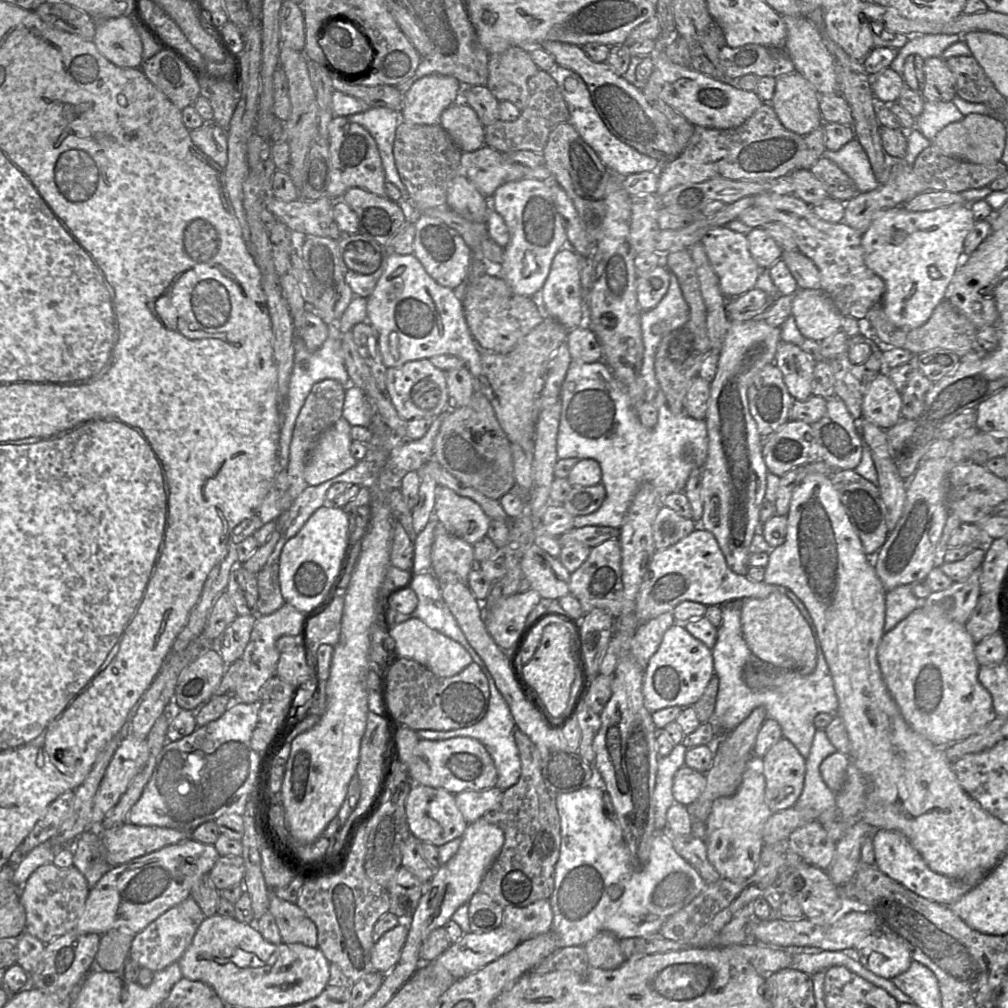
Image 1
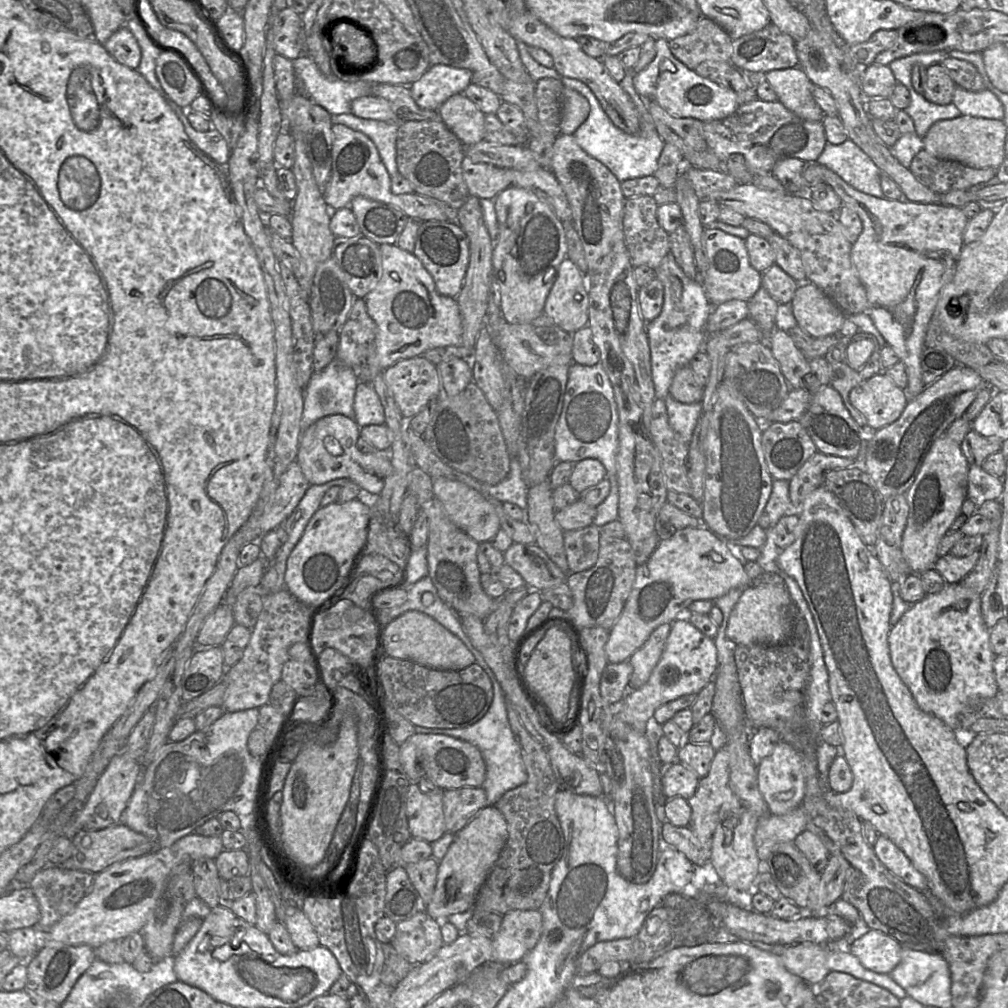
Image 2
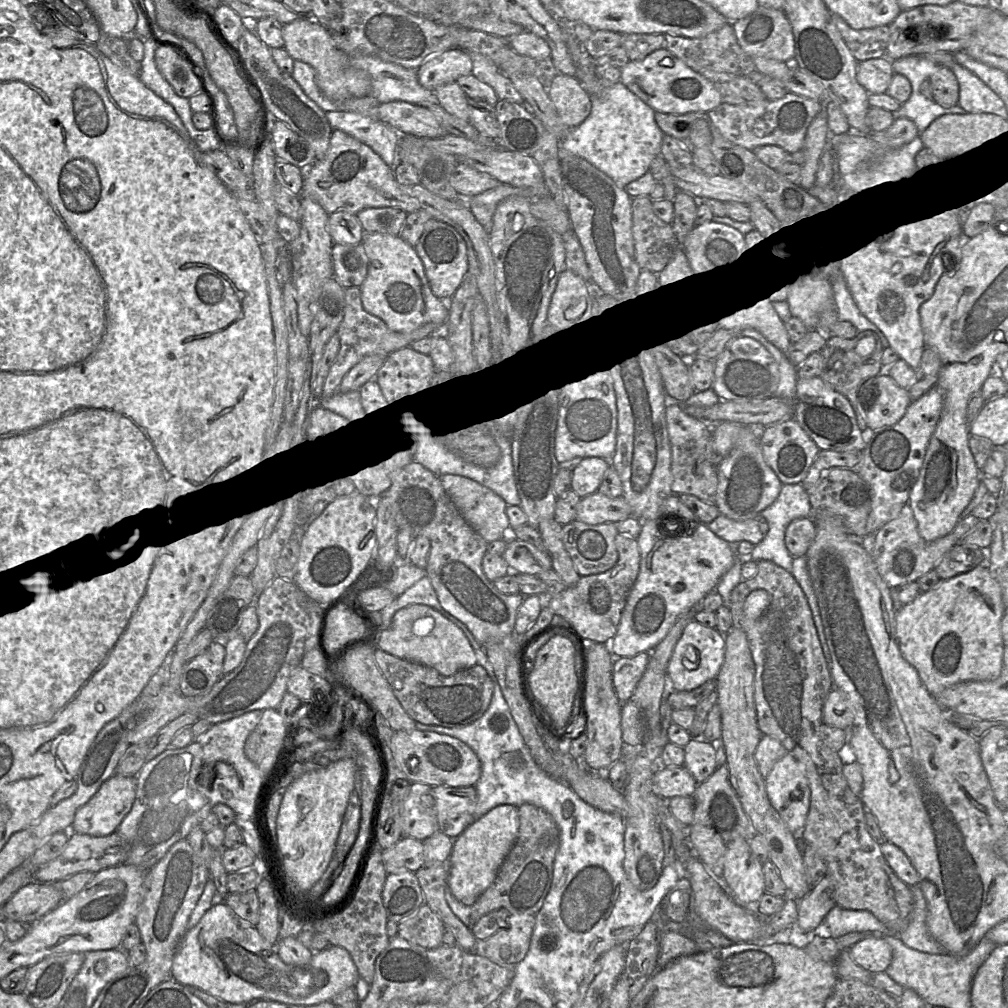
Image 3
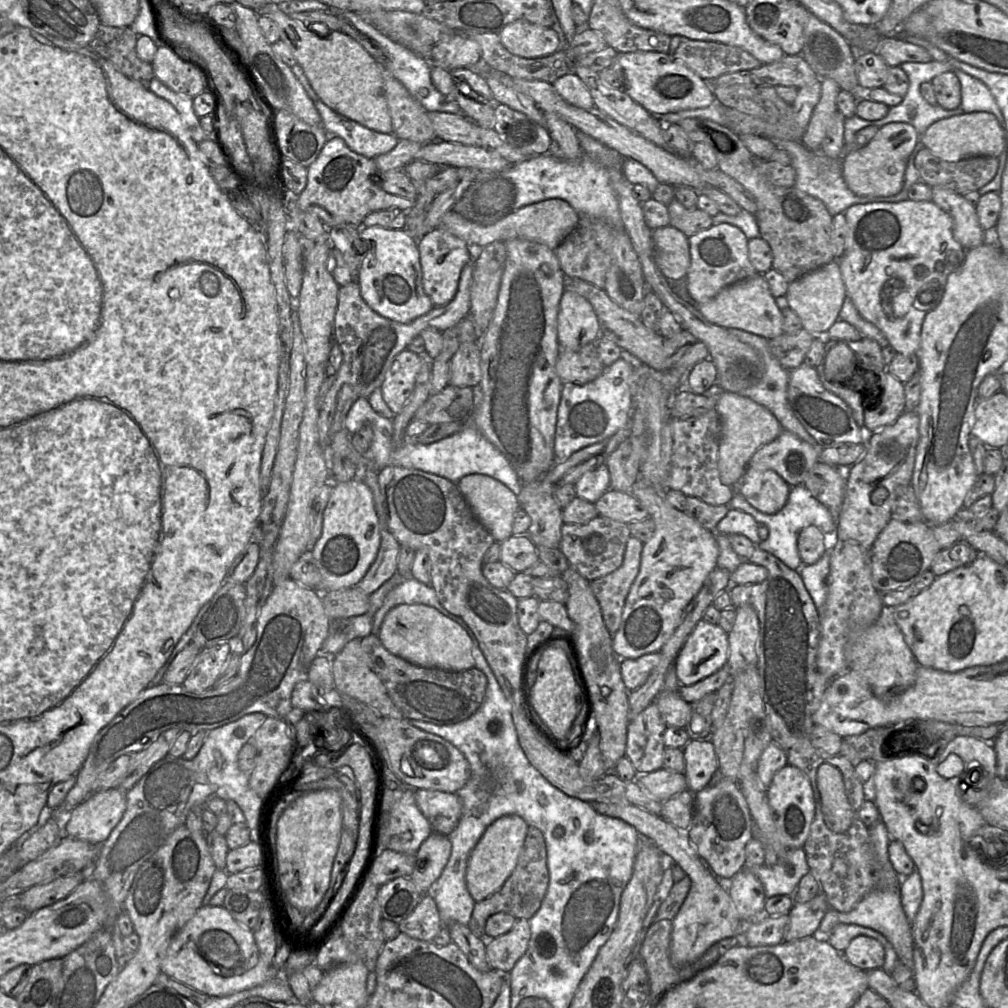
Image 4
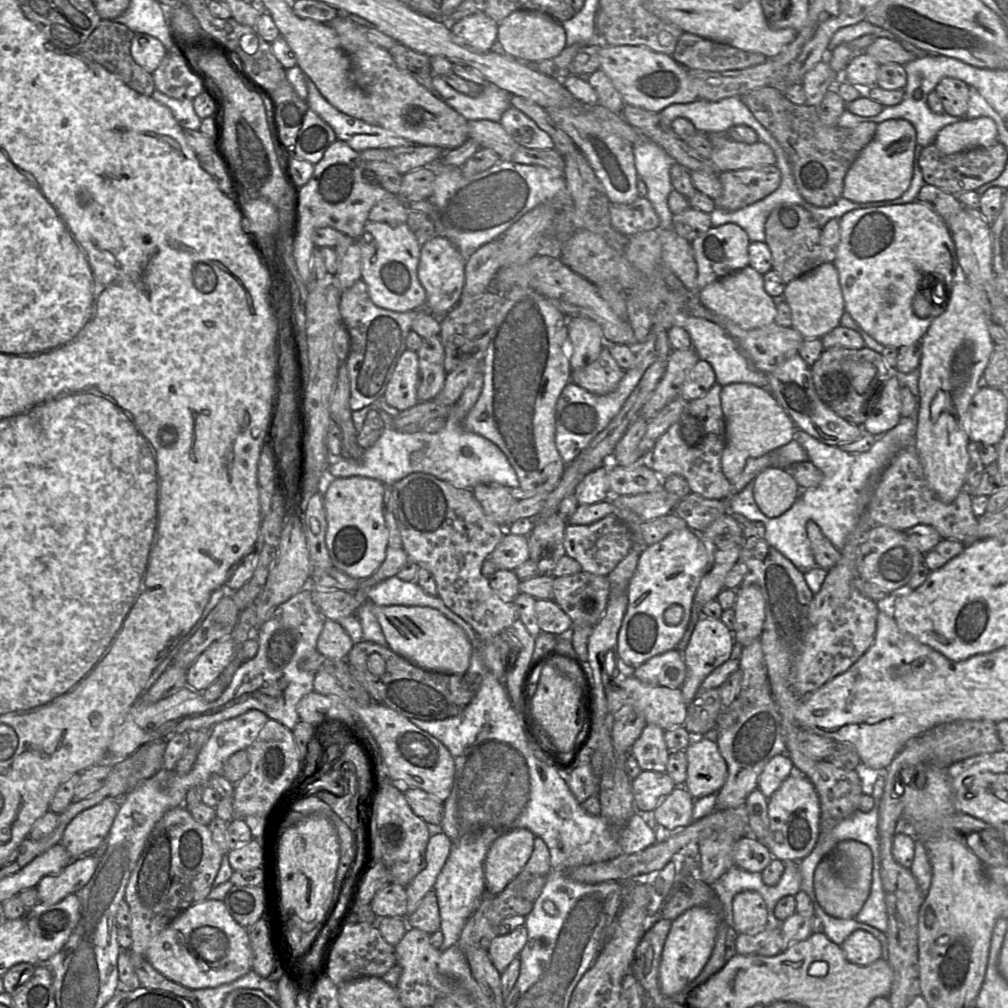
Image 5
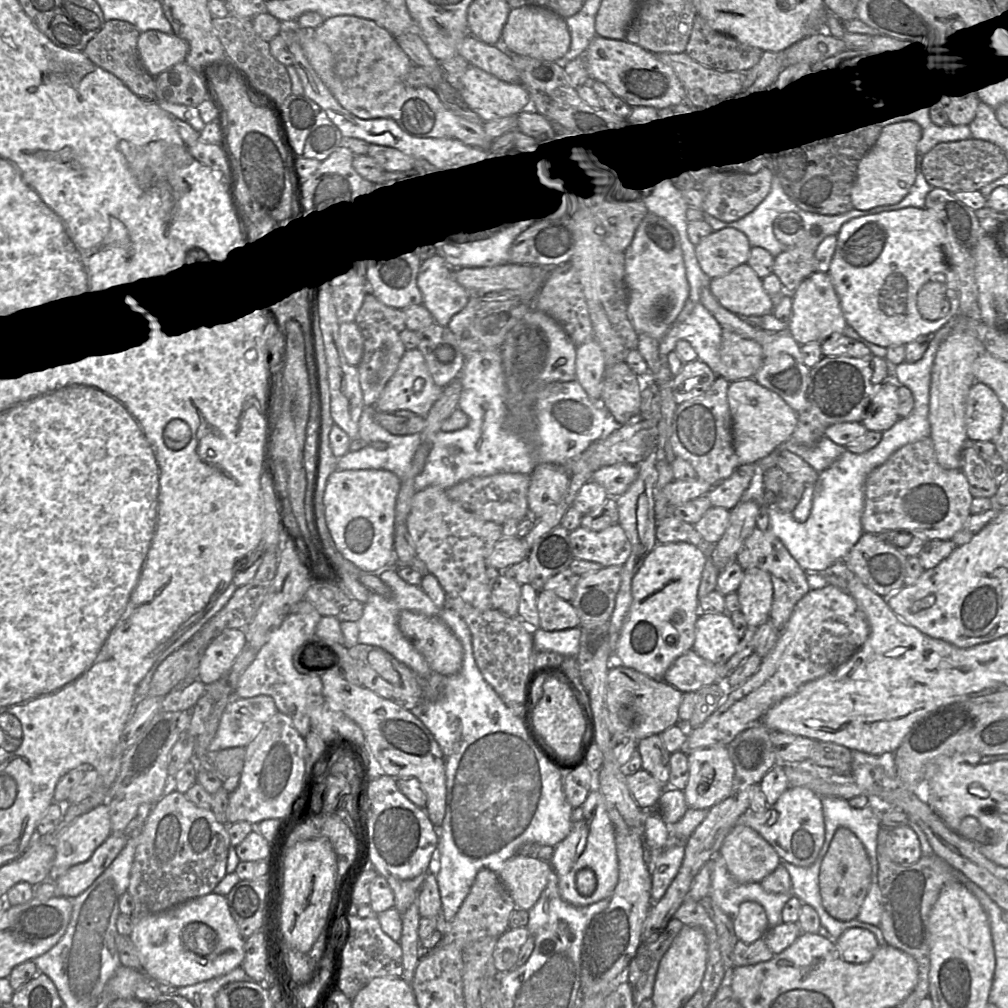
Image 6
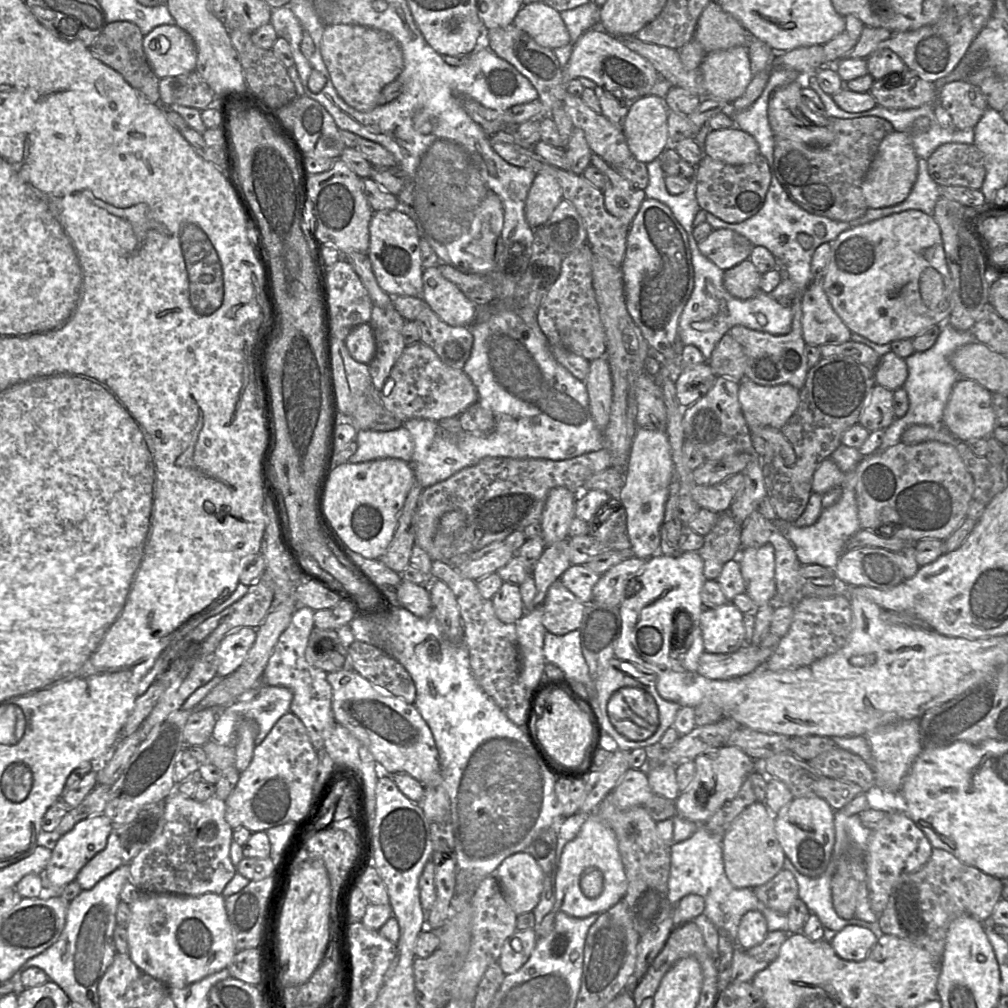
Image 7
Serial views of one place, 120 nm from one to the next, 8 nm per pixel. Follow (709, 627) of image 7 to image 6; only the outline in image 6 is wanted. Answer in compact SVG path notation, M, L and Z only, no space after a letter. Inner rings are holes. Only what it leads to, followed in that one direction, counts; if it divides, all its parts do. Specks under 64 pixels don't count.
M703 613L698 617L692 650L714 663L725 664L736 652L739 643L728 613Z

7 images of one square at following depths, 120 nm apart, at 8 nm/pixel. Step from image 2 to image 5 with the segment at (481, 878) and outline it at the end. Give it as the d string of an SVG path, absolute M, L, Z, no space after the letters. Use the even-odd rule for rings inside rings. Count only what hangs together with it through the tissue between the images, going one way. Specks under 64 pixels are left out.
M514 829L497 838L484 862L486 893L497 895L522 871L533 852L535 835L528 829Z

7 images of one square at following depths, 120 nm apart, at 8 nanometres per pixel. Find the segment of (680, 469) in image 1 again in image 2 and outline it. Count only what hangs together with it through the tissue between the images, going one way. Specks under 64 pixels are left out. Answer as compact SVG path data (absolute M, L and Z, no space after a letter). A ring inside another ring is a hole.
M599 362L593 366L572 363L568 369L562 411L558 419L555 439L555 457L558 461L576 463L585 458L599 460L606 469L610 492L596 507L592 524L598 527L618 519L619 488L617 481L618 409L610 379ZM670 394L664 398L664 401L669 425L685 442L690 443L702 412L702 402L681 403Z

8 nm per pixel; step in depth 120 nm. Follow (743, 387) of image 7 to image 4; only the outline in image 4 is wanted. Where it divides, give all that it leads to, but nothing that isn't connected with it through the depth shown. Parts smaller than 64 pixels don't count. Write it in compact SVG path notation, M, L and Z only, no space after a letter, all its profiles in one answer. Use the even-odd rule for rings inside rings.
M722 391L716 410L721 421L718 451L720 478L724 484L734 487L757 450L775 440L784 428L769 409L739 392Z

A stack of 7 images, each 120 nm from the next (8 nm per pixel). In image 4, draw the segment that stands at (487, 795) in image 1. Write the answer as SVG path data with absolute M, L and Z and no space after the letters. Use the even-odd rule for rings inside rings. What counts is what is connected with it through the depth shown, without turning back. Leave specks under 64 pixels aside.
M417 789L415 801L429 821L432 832L449 835L457 826L462 815L462 801L457 793L432 789Z

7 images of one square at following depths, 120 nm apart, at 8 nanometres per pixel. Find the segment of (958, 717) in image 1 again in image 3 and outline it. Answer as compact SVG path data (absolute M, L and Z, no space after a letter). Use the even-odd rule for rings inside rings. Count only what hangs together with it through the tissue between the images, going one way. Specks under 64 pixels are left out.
M984 564L949 579L941 579L937 587L921 592L896 613L896 636L900 652L915 667L923 684L934 697L960 682L994 680L1004 668L1005 645L1001 634L1001 620L1005 610L1001 587Z

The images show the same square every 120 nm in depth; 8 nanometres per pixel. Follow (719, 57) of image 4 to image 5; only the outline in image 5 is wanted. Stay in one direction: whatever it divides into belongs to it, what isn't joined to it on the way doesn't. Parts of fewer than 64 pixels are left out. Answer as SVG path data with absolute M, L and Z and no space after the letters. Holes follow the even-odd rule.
M684 32L677 41L672 57L683 67L723 72L763 64L765 55L715 42Z

